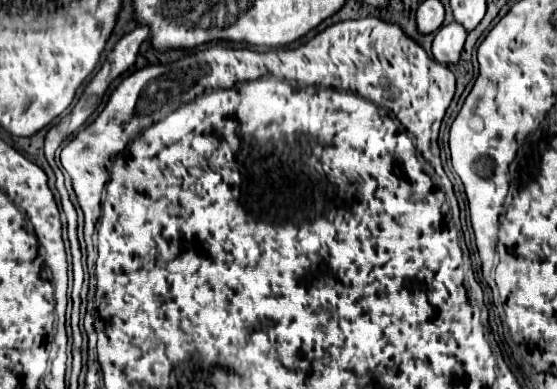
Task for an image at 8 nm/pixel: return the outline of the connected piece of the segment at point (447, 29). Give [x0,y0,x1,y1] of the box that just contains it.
[432,22,468,64]

